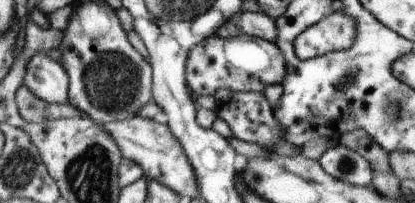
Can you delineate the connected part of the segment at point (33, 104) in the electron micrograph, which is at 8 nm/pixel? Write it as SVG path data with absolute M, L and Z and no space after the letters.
M24 83L18 87L16 91L16 107L18 107L18 115L26 121L26 123L44 123L44 121L56 121L56 119L72 119L72 117L88 117L84 115L78 107L70 105L70 101L66 101L64 105L58 103L46 103L42 99L38 99Z

